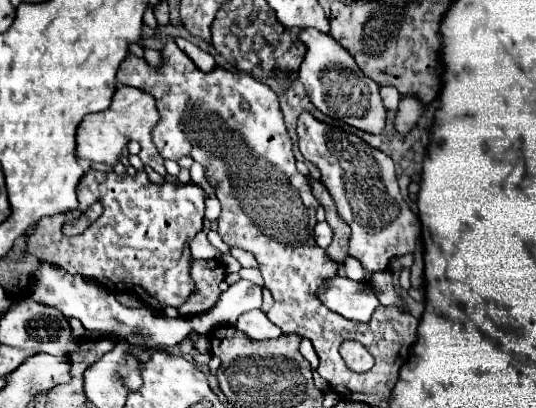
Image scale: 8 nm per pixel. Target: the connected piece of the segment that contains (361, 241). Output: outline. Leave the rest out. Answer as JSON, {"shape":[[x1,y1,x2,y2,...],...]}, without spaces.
{"shape":[[308,111,298,117,298,149,320,169,322,183,330,189,338,213,352,229,350,255,364,265,366,273,384,271,392,257,414,253,420,239,420,219,402,199,394,161,388,155,352,133,318,121]]}

